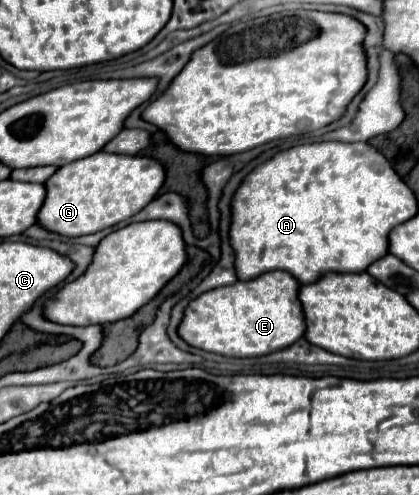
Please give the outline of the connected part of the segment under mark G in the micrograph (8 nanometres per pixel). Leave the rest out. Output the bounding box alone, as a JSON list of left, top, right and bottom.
[37,128,165,236]

